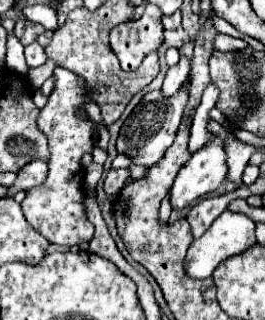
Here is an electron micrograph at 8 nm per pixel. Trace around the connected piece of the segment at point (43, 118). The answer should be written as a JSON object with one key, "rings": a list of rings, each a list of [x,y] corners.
{"rings":[[[55,68],[53,72],[55,78],[55,88],[47,98],[45,108],[39,112],[37,124],[43,134],[49,138],[49,148],[51,148],[51,160],[49,160],[49,176],[47,180],[31,188],[21,202],[25,220],[39,232],[43,234],[49,242],[53,244],[65,244],[65,246],[75,246],[75,244],[85,244],[91,242],[93,238],[93,224],[85,216],[83,208],[83,176],[85,172],[81,170],[81,156],[85,152],[91,152],[95,146],[93,134],[97,132],[97,122],[93,122],[87,112],[85,112],[85,100],[91,100],[95,92],[91,92],[79,76],[65,68]]]}

